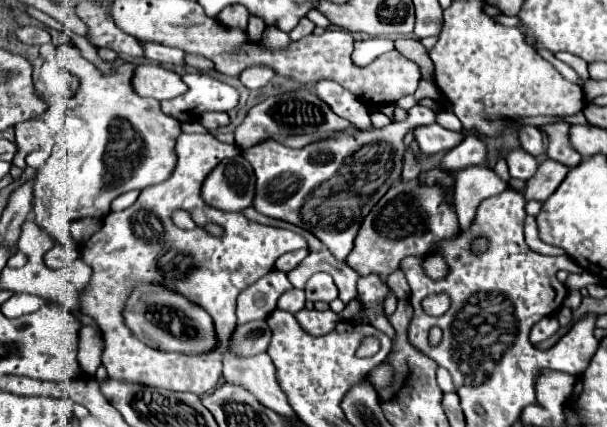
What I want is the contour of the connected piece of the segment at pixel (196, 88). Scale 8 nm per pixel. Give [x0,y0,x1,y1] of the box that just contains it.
[161,73,239,121]

